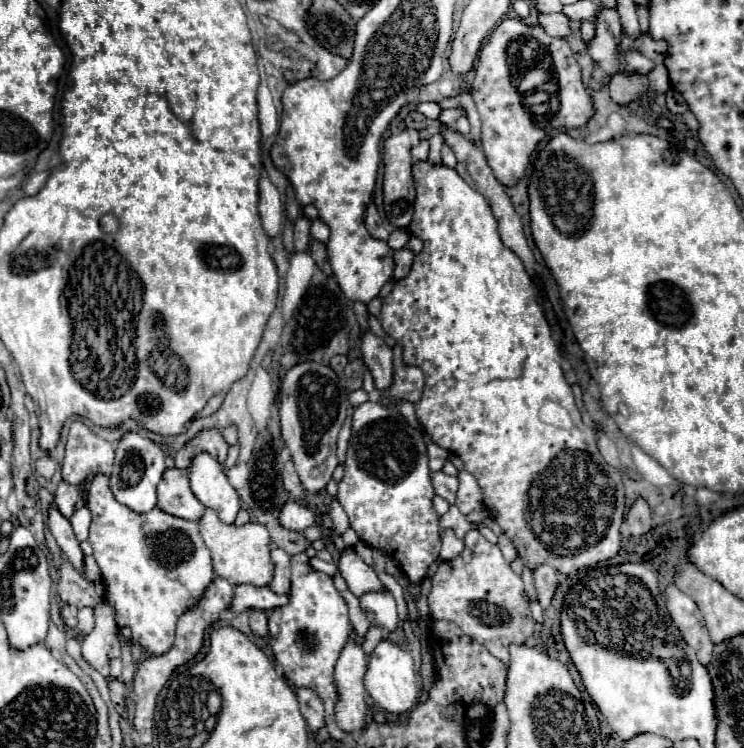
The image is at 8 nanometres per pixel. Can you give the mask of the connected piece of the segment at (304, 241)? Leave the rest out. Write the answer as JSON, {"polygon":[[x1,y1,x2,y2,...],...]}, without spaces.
{"polygon":[[299,217,297,223,295,223,295,251,297,253,307,251,309,249,309,239,311,239,309,219,307,217]]}

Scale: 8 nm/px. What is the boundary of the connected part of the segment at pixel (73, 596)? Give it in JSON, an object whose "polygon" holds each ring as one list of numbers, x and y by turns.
{"polygon":[[67,559,59,565,59,581,57,581,57,593,63,603,75,605,75,607,95,607,101,597,95,591,95,583,85,579,73,565,69,565]]}

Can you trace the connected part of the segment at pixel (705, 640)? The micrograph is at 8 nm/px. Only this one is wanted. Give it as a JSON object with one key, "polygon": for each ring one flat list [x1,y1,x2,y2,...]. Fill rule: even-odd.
{"polygon":[[667,585,663,597,665,597,667,611,671,615,671,621,679,627,679,631,681,631,683,639,687,641,687,645,697,651,699,661,703,665,707,665,711,661,713,643,709,639,705,619,699,613,695,601,689,595,681,593,675,585]]}

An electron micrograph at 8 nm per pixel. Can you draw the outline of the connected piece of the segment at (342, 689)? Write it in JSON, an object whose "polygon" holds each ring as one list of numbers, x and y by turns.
{"polygon":[[353,633,335,665,335,685,339,691,337,701,337,725,347,731,359,731,367,723,367,705,365,705,365,685,363,675,367,669,367,657,361,649,363,639]]}

